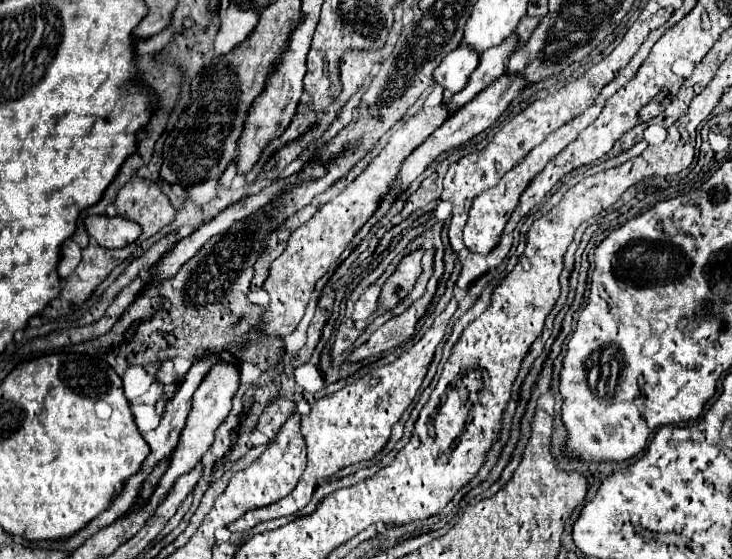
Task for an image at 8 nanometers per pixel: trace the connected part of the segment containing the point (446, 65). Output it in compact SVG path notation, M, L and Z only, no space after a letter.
M461 45L441 61L433 73L433 79L443 85L445 91L457 93L463 89L463 85L467 85L469 75L479 65L479 57L481 53L471 49L471 45Z

